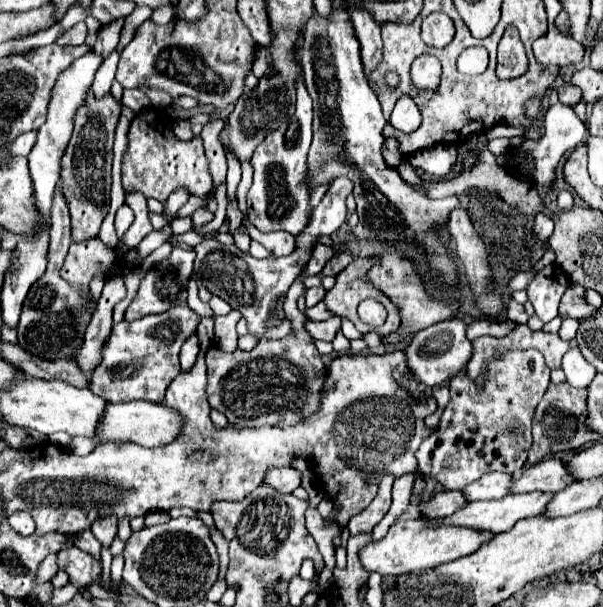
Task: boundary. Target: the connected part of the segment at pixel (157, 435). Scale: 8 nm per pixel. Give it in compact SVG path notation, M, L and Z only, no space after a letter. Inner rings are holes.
M129 401L129 403L111 403L107 405L107 413L103 417L103 425L99 425L99 441L135 441L143 447L163 447L173 443L183 431L185 419L177 409L171 409L163 403L151 401Z

